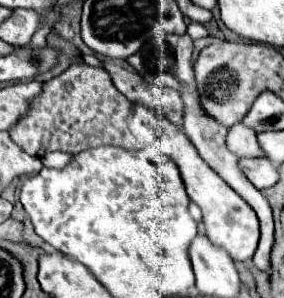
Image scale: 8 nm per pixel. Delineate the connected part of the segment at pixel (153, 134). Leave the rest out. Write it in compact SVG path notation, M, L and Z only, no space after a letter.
M133 105L129 129L145 147L155 149L157 153L163 153L175 161L175 165L181 171L189 199L201 207L205 235L215 245L223 247L231 255L233 261L251 259L259 241L259 221L257 221L255 211L251 211L251 207L215 171L211 171L211 167L207 167L207 163L199 157L189 137L183 131L179 131L177 125L161 119L159 115L155 115L153 109L147 109L141 105Z

